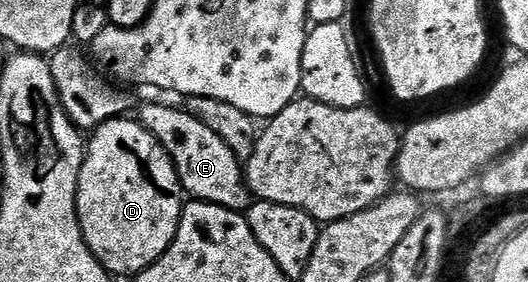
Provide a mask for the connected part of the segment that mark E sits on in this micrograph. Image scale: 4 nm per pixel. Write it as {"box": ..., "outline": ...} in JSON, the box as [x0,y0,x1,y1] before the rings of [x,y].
{"box":[139,103,251,211],"outline":[[[156,103],[143,106],[139,120],[145,130],[155,135],[155,139],[167,151],[177,169],[182,190],[192,200],[215,203],[219,207],[238,211],[248,210],[251,194],[245,184],[242,158],[234,155],[231,147],[227,147],[227,143],[223,143],[215,131],[203,127],[199,118],[187,115],[182,109],[163,107]]]}

